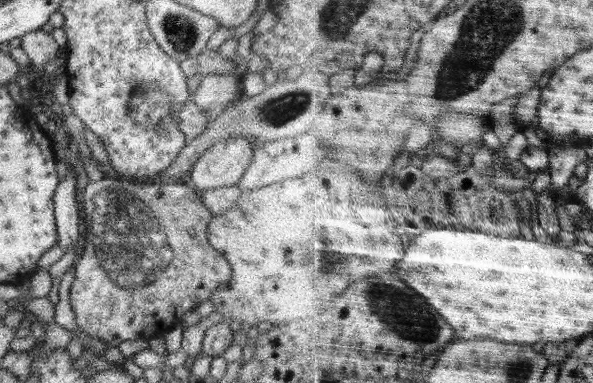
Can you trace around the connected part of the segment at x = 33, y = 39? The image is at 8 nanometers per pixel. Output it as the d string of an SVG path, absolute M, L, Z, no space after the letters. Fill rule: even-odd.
M42 29L30 31L20 38L22 50L30 58L30 65L44 67L48 62L54 61L61 47L50 33Z

